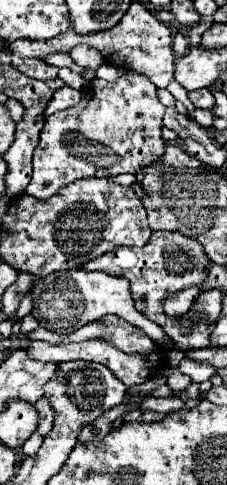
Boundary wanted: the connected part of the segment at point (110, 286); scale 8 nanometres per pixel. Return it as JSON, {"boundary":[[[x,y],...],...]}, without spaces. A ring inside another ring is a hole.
{"boundary":[[[70,269],[66,273],[54,273],[50,277],[38,279],[36,285],[32,287],[32,291],[34,291],[32,315],[46,329],[52,329],[52,331],[58,331],[58,333],[72,333],[78,327],[82,327],[86,323],[92,323],[92,321],[98,321],[104,315],[112,313],[112,315],[118,315],[120,319],[128,321],[130,325],[140,327],[158,345],[168,345],[168,347],[174,345],[174,341],[164,333],[164,329],[160,325],[154,325],[150,319],[142,317],[142,313],[136,313],[134,303],[132,303],[130,285],[122,277],[106,275],[106,273],[100,273],[100,271],[88,273],[88,271]]]}

